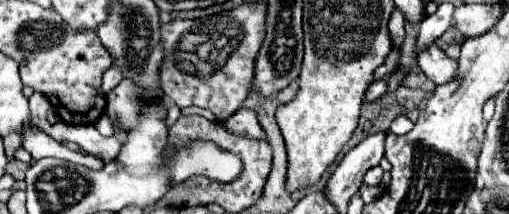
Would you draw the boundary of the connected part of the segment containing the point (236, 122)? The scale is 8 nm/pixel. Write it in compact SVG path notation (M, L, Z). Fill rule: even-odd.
M239 108L233 116L229 116L227 120L221 120L221 126L225 126L225 130L229 130L231 134L237 136L245 136L245 138L257 138L263 140L265 132L261 130L257 116L253 110L247 108Z

